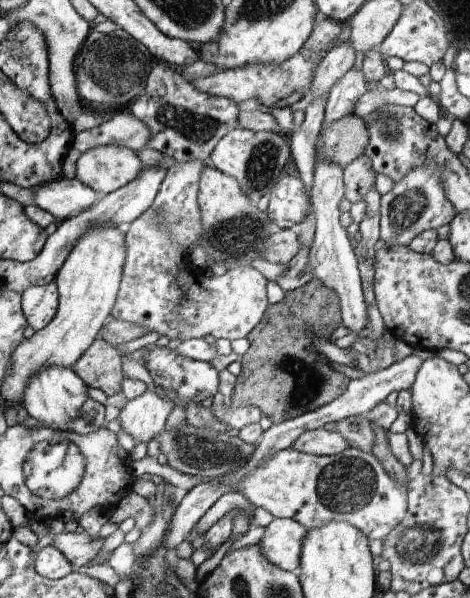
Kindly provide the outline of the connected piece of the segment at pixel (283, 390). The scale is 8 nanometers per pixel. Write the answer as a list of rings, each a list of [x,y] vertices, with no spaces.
[[[313,278],[304,286],[291,290],[282,302],[269,304],[261,321],[248,333],[250,347],[242,355],[241,373],[236,375],[236,384],[228,400],[231,407],[234,410],[243,406],[258,407],[272,419],[273,424],[280,424],[337,399],[347,389],[350,379],[333,370],[325,357],[316,352],[312,343],[315,338],[329,338],[341,324],[342,308],[338,293],[319,278]]]

